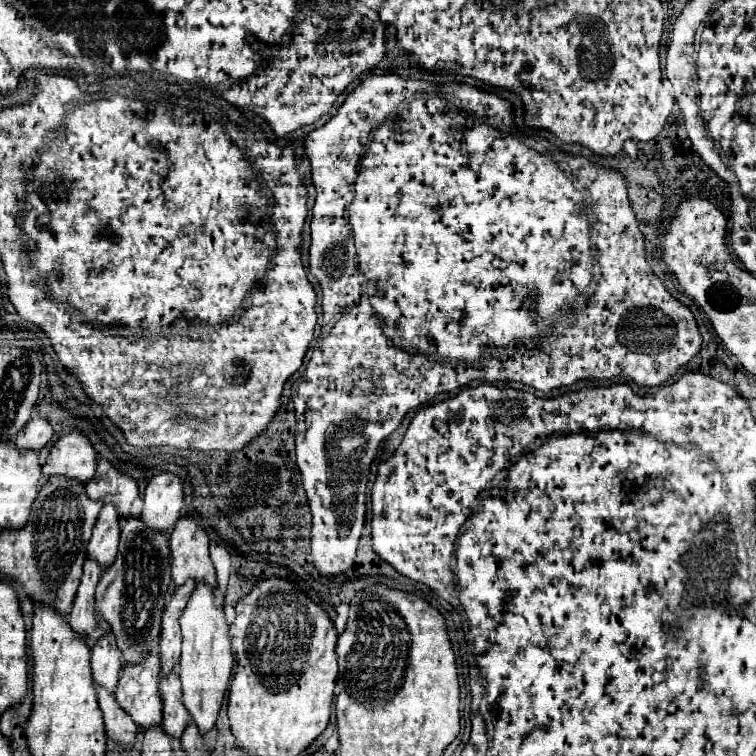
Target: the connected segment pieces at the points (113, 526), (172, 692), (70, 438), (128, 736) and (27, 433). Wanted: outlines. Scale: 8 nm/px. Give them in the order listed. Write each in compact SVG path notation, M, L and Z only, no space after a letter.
M108 503L102 507L92 537L88 541L86 557L96 559L102 569L108 569L118 553L118 537L120 537L120 521L116 509Z
M178 667L166 679L160 679L160 699L162 699L162 727L170 737L182 737L186 725L190 723L190 715L182 703L182 689L178 679Z
M72 431L70 435L62 435L58 443L52 447L44 467L42 475L44 477L66 477L66 479L76 479L78 483L88 483L94 473L96 473L96 453L92 443L80 433Z
M98 687L98 703L104 713L104 725L106 725L106 735L128 749L134 745L134 737L138 733L138 727L132 723L130 715L116 703L114 695L108 693L104 687Z
M32 417L32 421L18 433L14 445L20 447L22 451L24 449L30 449L30 451L40 451L48 445L48 441L52 439L52 427L50 423L46 423L44 419L40 417Z

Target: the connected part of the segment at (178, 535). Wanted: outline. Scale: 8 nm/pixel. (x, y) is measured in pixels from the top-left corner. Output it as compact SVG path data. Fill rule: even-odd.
M192 515L178 519L170 533L170 557L172 557L172 583L182 587L186 579L202 581L216 589L216 571L208 555L208 535Z

